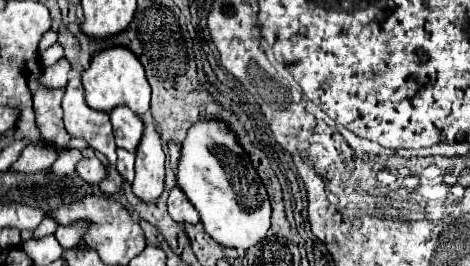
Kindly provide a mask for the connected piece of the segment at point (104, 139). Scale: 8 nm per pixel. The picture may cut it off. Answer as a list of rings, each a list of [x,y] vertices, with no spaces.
[[[72,72],[70,74],[70,82],[66,86],[66,92],[64,92],[64,98],[62,98],[62,110],[64,110],[64,126],[66,126],[66,132],[74,138],[82,138],[88,142],[88,146],[92,146],[94,150],[102,152],[106,158],[108,158],[108,168],[106,168],[106,180],[100,180],[100,190],[108,196],[116,196],[122,188],[122,178],[120,174],[116,172],[116,144],[114,144],[114,134],[112,134],[112,124],[110,124],[110,118],[108,114],[104,112],[96,112],[92,108],[88,108],[88,104],[84,102],[84,88],[82,88],[82,82],[80,82],[80,74],[78,72]]]

